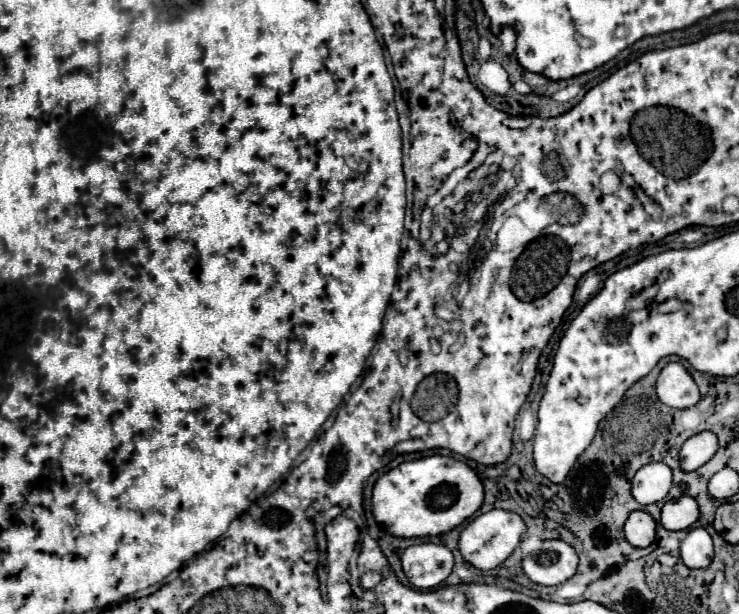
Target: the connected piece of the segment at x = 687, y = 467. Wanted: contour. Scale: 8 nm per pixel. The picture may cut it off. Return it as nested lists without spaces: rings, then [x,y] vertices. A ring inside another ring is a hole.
[[[700,432],[692,438],[688,438],[680,450],[680,466],[684,472],[694,472],[702,464],[706,464],[718,448],[718,440],[712,432]]]

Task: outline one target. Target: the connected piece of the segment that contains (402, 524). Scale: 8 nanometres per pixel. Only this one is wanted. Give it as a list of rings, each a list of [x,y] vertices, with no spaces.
[[[434,454],[402,462],[394,470],[382,474],[372,488],[372,514],[392,536],[438,536],[470,518],[482,506],[482,500],[482,482],[468,464]]]

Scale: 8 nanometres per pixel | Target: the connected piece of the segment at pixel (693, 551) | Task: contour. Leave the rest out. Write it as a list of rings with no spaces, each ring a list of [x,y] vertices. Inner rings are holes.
[[[692,528],[680,546],[680,554],[690,570],[708,568],[714,556],[710,534],[704,528]]]

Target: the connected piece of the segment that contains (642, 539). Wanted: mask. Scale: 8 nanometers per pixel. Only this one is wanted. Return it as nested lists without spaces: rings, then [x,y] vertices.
[[[632,512],[624,524],[624,534],[634,548],[646,548],[656,538],[656,522],[648,512]]]

